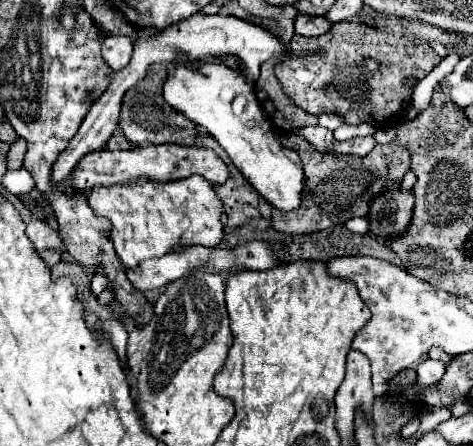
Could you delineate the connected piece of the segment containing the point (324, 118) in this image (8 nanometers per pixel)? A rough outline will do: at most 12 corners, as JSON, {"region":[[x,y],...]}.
{"region":[[333,113],[319,115],[319,125],[335,131],[343,119]]}

